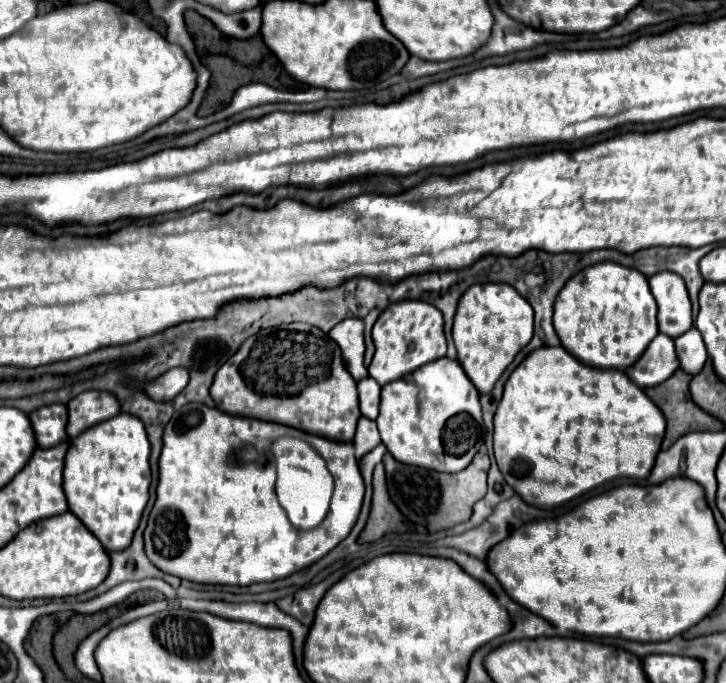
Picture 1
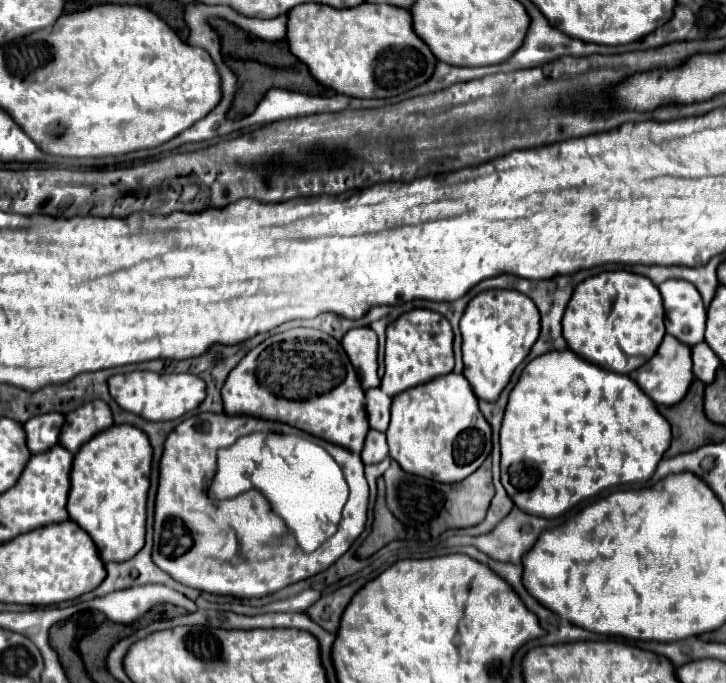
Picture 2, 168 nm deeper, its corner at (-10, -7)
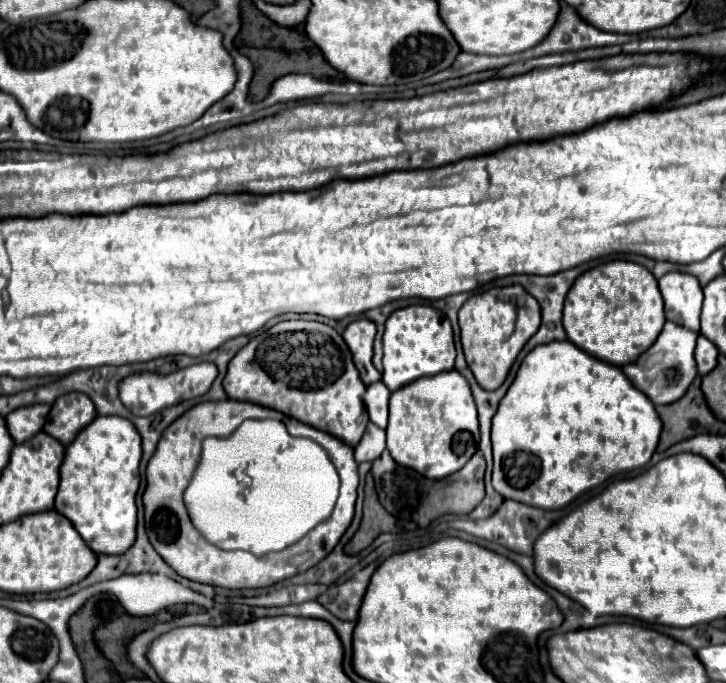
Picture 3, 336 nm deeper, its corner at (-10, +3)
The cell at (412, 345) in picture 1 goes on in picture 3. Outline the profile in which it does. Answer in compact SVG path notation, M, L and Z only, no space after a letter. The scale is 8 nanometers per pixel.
M410 305L394 311L384 331L384 371L382 381L390 391L426 375L436 375L454 367L456 349L450 319L430 305Z

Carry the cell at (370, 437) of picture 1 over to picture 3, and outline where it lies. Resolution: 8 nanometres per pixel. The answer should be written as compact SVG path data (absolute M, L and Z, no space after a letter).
M368 423L362 441L354 447L354 457L358 463L374 461L376 457L380 457L384 449L386 449L386 431L374 423Z

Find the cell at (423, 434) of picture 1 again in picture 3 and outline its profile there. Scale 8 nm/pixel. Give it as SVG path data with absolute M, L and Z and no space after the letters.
M452 369L448 373L438 373L436 377L416 379L414 383L408 383L398 391L394 391L389 399L386 433L388 433L388 449L396 463L416 469L420 475L430 479L444 479L456 473L478 451L480 443L478 411L466 377L462 373L456 373L456 369Z

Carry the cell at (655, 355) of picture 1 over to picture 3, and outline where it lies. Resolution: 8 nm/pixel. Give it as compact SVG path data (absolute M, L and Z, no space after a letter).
M666 321L656 343L648 351L644 351L634 363L624 365L622 371L642 393L648 395L648 399L654 405L674 403L686 393L692 379L696 377L696 361L694 361L696 337L698 337L698 333L684 329L680 325L674 325L672 321Z

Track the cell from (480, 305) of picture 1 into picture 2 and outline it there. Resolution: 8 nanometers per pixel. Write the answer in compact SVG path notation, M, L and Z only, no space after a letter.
M492 289L476 295L462 319L462 353L464 353L464 377L472 391L478 391L478 399L496 401L502 389L508 385L514 369L526 359L530 347L536 343L540 333L540 313L532 299L518 291Z

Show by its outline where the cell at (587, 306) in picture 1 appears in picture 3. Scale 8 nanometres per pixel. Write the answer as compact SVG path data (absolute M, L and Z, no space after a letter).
M608 261L580 275L564 301L562 317L568 341L612 365L636 361L664 327L664 303L656 277L632 261Z

